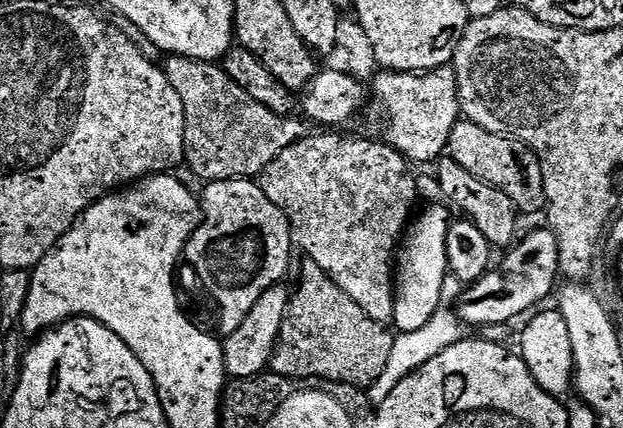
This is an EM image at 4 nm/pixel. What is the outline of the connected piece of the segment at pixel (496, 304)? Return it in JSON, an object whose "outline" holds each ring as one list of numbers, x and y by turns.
{"outline":[[542,228,535,229,532,233,524,232,518,244,506,254,501,267,484,273,464,288,463,295,457,302,457,312,465,326,484,327,514,322,514,317,527,312,530,314,536,307,543,305,542,301,551,292,551,296,556,292,555,280,560,280,561,277,559,244,554,229]]}

